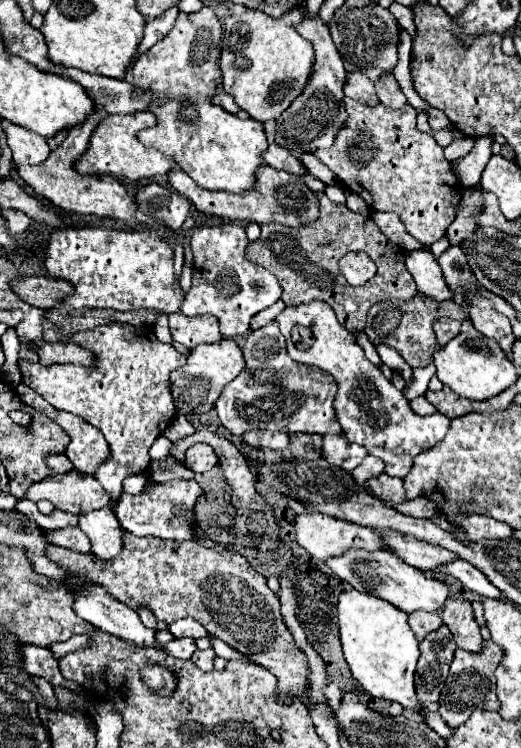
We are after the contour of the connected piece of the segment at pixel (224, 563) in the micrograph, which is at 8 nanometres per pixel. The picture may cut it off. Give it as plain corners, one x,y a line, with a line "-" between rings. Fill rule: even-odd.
123,532
123,542
121,554
109,562
101,562
93,554
79,554
59,546
51,546
49,556
57,560
61,568
99,582
111,596
117,596
131,608
147,604
157,620
167,624
187,616
197,620
211,636
223,640
253,664
273,672
279,684
279,696
289,694
301,698
309,708
309,670
305,654
297,650
293,636
281,618
279,598
269,590
265,576
249,566
245,556
233,550
217,552
199,542
173,542
153,536
133,536
129,532

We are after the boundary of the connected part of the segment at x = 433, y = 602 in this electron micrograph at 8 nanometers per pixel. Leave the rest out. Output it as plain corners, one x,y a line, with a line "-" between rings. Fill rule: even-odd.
351,550
351,552
343,552
337,558
325,560
325,564
329,566
329,570
337,578
341,578
343,582
349,582
355,590
377,596
381,600
387,600
407,614
411,614
415,610
439,612
439,610
443,610
443,604
449,598
447,584
443,584
443,582
427,576
425,572
405,564
397,554
393,554
389,550
377,550
377,552

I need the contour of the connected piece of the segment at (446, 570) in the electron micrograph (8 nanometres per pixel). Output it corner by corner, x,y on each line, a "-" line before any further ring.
461,558
455,560
455,562
445,564
443,568
437,568
435,572
441,572
441,574
457,578
467,590
471,590
475,594
489,596
489,598
499,598
501,596
501,592
483,576
483,572
479,572
475,566
471,566
469,562
461,560

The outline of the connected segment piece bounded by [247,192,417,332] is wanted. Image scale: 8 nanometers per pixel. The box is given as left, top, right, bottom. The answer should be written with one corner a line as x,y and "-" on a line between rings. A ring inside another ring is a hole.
315,192
317,200
319,200
319,218
313,222
313,224
303,224
301,228
289,228
285,224
261,224
261,236
249,244
247,248
247,260
253,262
253,264
259,264
263,268
267,268
281,284
283,288
283,296
281,300
287,304
287,306
299,306
303,302
311,302
311,300
321,300
325,304
329,304
339,320
339,324
345,328
345,330
355,330
355,332
361,332
363,326
365,326
365,318
367,318
367,310
381,302
381,300
387,300
387,298
401,298
401,300
411,300
415,294
417,294
417,286
413,284
413,278
411,274
407,272
405,268
405,250
399,248
397,244
393,244
379,228
377,224
369,218
369,216
361,216
361,214
355,214
351,212
345,204
335,204
331,202
323,192
-
351,250
363,250
369,254
369,258
377,264
377,274
375,278
372,278
365,285
359,286
359,288
353,288
349,286
347,282
341,286
341,280
343,274
339,272
339,258
345,256
347,252

